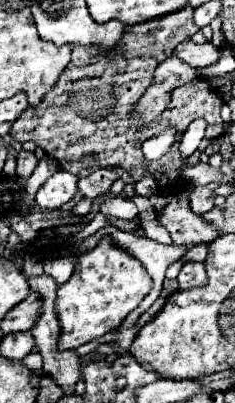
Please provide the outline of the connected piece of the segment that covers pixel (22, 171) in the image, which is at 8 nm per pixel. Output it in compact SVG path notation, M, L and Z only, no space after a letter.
M21 150L21 152L17 154L17 176L19 176L19 178L29 178L31 172L35 170L37 162L39 162L39 160L37 160L37 156L35 156L33 152Z

